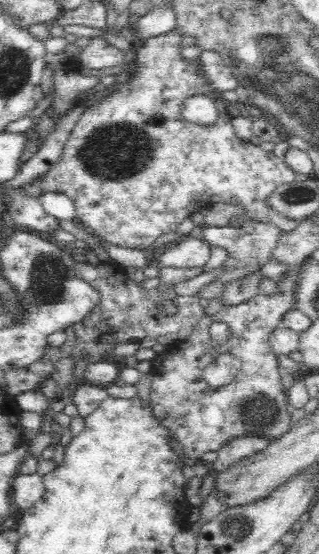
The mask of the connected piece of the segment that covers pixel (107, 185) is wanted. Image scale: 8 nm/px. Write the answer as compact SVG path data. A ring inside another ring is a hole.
M171 29L167 33L150 37L147 40L142 41L137 47L137 55L132 63L133 73L129 74L129 79L126 83L123 83L117 90L110 90L108 96L101 101L95 102L93 105L87 107L84 110L83 118L80 124L76 125L71 131L67 142L65 143L63 153L57 163L53 163L53 166L47 173L44 173L43 177L40 177L33 182L29 182L25 185L26 193L33 195L37 198L37 195L45 193L45 191L52 191L53 193L64 193L68 195L75 204L75 218L74 221L78 221L85 227L91 228L93 232L97 232L97 236L101 236L102 239L118 245L119 247L127 247L131 249L140 249L142 251L150 250L154 241L161 237L163 234L174 232L177 230L177 226L180 225L188 216L193 212L201 210L205 205L209 204L210 198L214 195L221 197L220 201L225 203L233 203L240 205L244 208L247 214L247 219L257 220L259 222L268 222L272 226L276 226L284 233L295 230L298 227L299 222L289 220L289 218L277 213L268 202L268 197L279 187L280 185L291 183L295 181L296 171L293 171L287 163L274 155L273 152L266 153L258 145L253 145L249 140L241 139L233 128L233 117L228 113L229 103L221 96L220 93L213 90L207 79L201 77L201 67L196 61L185 59L182 55L183 46L182 41L185 40L186 35L179 33L176 29ZM195 95L203 95L212 99L217 107L218 119L213 125L197 125L187 122L181 114L183 105L187 98L191 98Z

